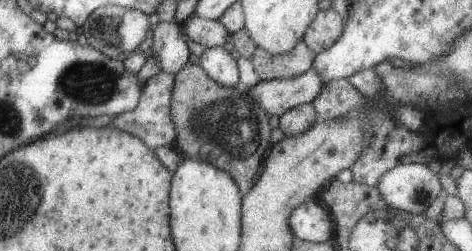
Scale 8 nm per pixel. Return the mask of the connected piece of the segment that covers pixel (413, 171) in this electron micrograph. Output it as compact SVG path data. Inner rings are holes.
M396 165L386 171L376 186L390 209L422 214L443 190L440 177L428 165Z

